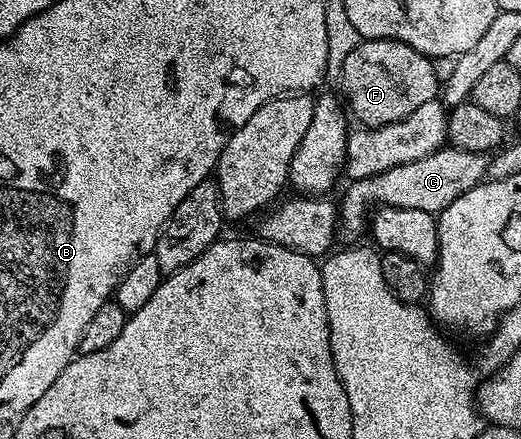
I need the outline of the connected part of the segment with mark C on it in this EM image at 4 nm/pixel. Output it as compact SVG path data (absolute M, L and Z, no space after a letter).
M444 147L439 149L433 155L429 155L425 159L417 159L417 163L405 163L393 167L384 173L378 173L372 177L366 177L360 181L351 181L348 189L343 193L343 202L340 200L337 205L337 221L347 233L364 232L365 226L369 221L369 208L367 204L370 201L379 201L380 206L392 205L393 207L413 207L417 211L425 211L426 213L434 213L436 215L442 213L445 207L449 207L449 203L453 203L453 199L457 199L461 195L465 195L465 191L469 191L473 187L477 187L487 177L488 158L481 153L474 153L471 150L452 149Z

